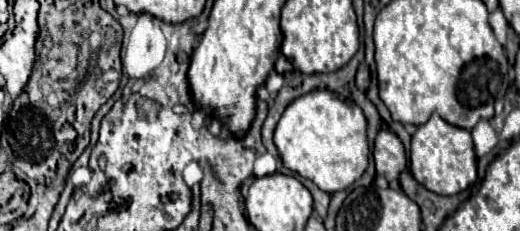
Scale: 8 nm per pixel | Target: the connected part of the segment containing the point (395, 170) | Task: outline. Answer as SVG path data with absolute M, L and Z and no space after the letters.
M380 130L374 142L374 162L376 174L384 176L388 182L396 180L406 168L406 150L402 140L388 130Z

